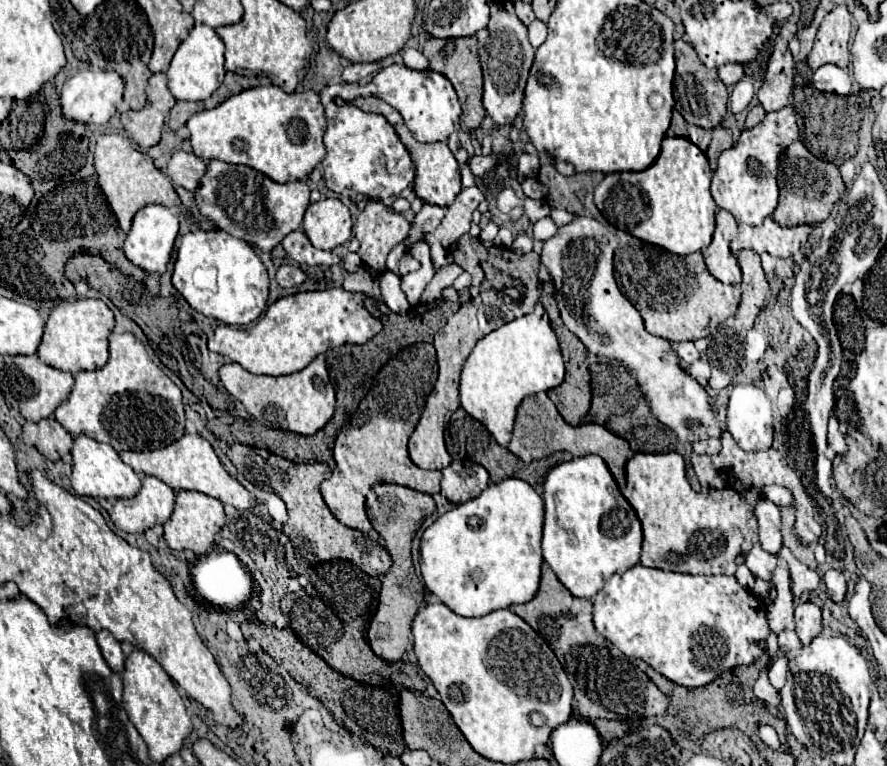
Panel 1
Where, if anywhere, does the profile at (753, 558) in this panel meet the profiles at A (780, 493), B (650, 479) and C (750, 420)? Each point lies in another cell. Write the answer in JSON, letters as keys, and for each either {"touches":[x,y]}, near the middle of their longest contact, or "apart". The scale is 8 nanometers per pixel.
{"A":"apart","B":{"touches":[748,553]},"C":"apart"}

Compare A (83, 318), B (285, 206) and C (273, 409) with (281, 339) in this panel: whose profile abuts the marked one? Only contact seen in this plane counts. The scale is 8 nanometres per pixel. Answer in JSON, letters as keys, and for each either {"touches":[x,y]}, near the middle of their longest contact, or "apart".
{"A":"apart","B":"apart","C":{"touches":[273,375]}}

